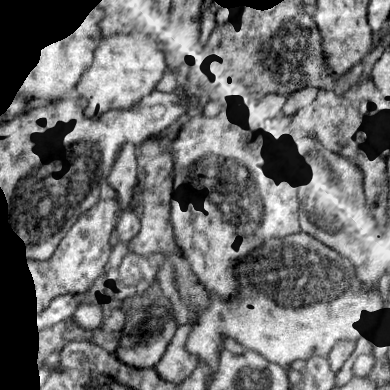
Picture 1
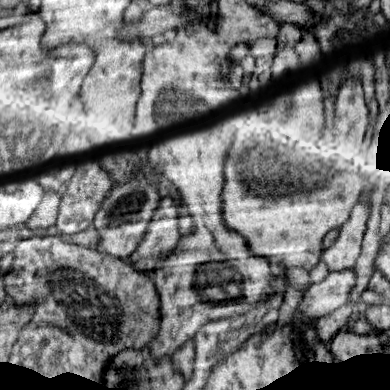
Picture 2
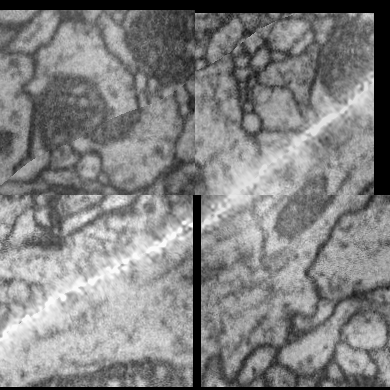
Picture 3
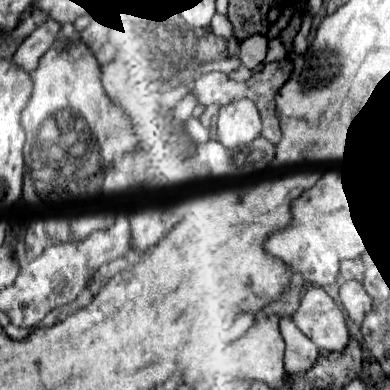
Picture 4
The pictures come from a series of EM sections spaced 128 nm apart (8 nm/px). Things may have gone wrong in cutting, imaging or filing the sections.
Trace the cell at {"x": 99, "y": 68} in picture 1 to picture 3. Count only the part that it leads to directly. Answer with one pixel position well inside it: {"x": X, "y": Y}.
{"x": 136, "y": 131}

